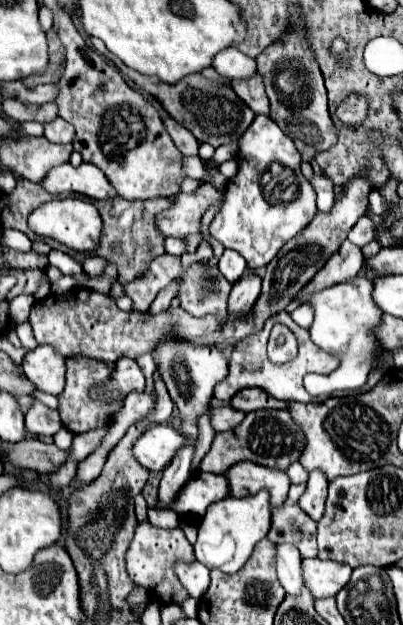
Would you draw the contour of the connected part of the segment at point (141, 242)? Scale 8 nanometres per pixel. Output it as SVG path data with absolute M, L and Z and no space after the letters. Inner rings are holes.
M112 198L112 200L96 200L94 206L98 208L104 230L100 238L100 248L94 252L94 256L100 256L108 262L114 262L118 266L118 282L130 284L132 280L140 278L150 266L150 262L164 254L164 234L156 228L156 214L170 208L172 198L156 198L156 200L124 200L124 198Z

